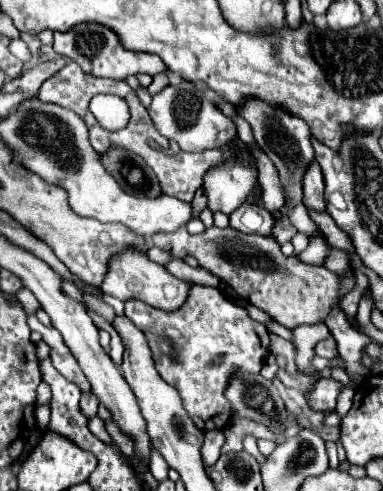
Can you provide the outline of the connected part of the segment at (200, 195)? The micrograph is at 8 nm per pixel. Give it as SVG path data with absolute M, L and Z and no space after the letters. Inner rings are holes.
M197 190L195 193L194 199L192 201L192 208L193 208L193 215L192 219L199 219L200 212L207 208L207 196L204 192L204 190Z

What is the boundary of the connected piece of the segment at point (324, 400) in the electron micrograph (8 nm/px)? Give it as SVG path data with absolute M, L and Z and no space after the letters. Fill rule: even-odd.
M320 378L318 384L314 384L314 392L310 392L310 396L306 396L308 406L314 412L334 412L336 410L336 398L340 396L340 392L344 390L344 384L334 380L334 378Z

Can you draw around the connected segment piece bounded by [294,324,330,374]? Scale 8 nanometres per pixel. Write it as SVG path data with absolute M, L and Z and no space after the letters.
M306 324L306 326L298 326L294 330L294 346L296 346L296 364L302 372L312 374L314 368L310 366L310 360L314 356L312 348L318 340L328 338L330 332L326 328L326 324Z

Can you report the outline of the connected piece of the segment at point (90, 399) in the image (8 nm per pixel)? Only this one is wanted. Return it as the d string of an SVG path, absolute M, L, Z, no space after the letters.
M84 394L80 400L80 408L86 418L94 418L98 414L98 398L92 394Z

